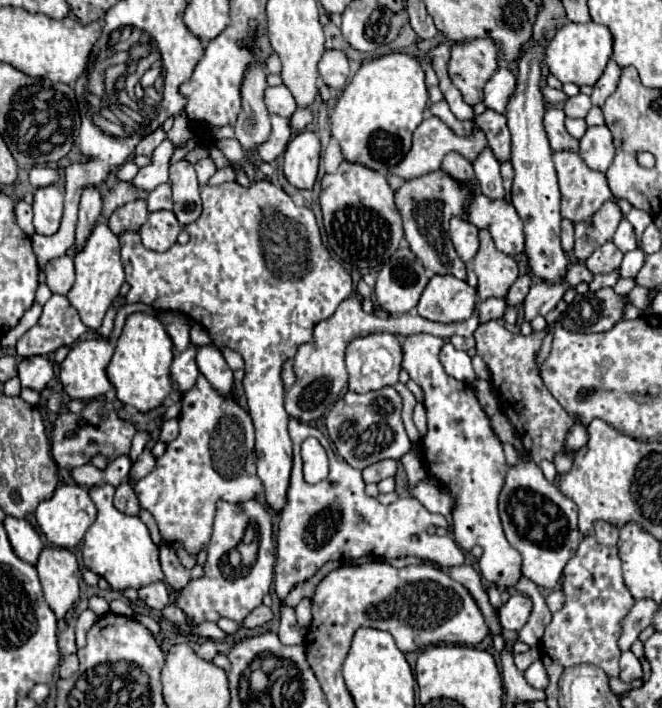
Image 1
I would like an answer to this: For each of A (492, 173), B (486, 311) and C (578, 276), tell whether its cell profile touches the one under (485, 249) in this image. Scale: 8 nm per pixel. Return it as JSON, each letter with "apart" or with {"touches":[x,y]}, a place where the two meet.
{"A":"apart","B":{"touches":[491,297]},"C":"apart"}

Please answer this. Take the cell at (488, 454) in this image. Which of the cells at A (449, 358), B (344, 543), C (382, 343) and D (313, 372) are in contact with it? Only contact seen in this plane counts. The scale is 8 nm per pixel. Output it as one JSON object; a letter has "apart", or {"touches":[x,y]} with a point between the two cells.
{"A":{"touches":[446,372]},"B":{"touches":[458,544]},"C":{"touches":[402,355]},"D":{"touches":[427,333]}}

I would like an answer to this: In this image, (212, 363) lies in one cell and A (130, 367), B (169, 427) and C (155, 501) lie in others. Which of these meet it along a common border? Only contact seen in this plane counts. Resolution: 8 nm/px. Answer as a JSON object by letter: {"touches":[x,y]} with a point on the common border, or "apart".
{"A":"apart","B":"apart","C":{"touches":[214,388]}}

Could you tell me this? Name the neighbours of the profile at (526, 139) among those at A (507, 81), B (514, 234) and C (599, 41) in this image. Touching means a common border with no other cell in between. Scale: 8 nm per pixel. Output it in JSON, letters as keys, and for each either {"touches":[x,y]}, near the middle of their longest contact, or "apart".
{"A":{"touches":[510,95]},"B":{"touches":[523,225]},"C":{"touches":[545,52]}}

